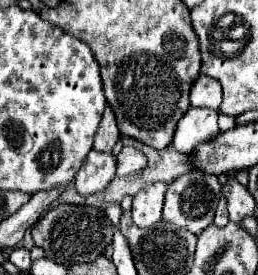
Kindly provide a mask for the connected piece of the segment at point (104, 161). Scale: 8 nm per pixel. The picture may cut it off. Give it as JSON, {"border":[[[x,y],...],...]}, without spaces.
{"border":[[[91,150],[73,180],[77,192],[89,196],[105,190],[109,182],[115,178],[115,166],[117,166],[117,158],[111,152]]]}

